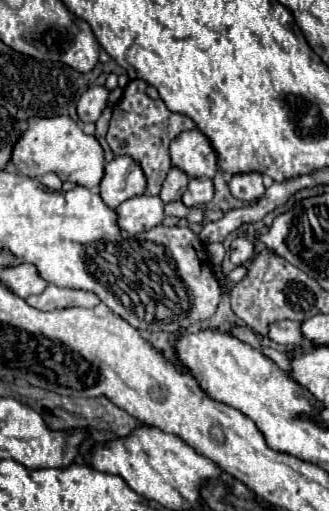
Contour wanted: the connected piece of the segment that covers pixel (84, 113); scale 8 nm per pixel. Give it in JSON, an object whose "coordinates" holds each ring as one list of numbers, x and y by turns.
{"coordinates":[[93,86,89,88,81,100,77,102,77,116,81,122,97,122,101,112,105,110,107,104,107,88,105,86]]}

